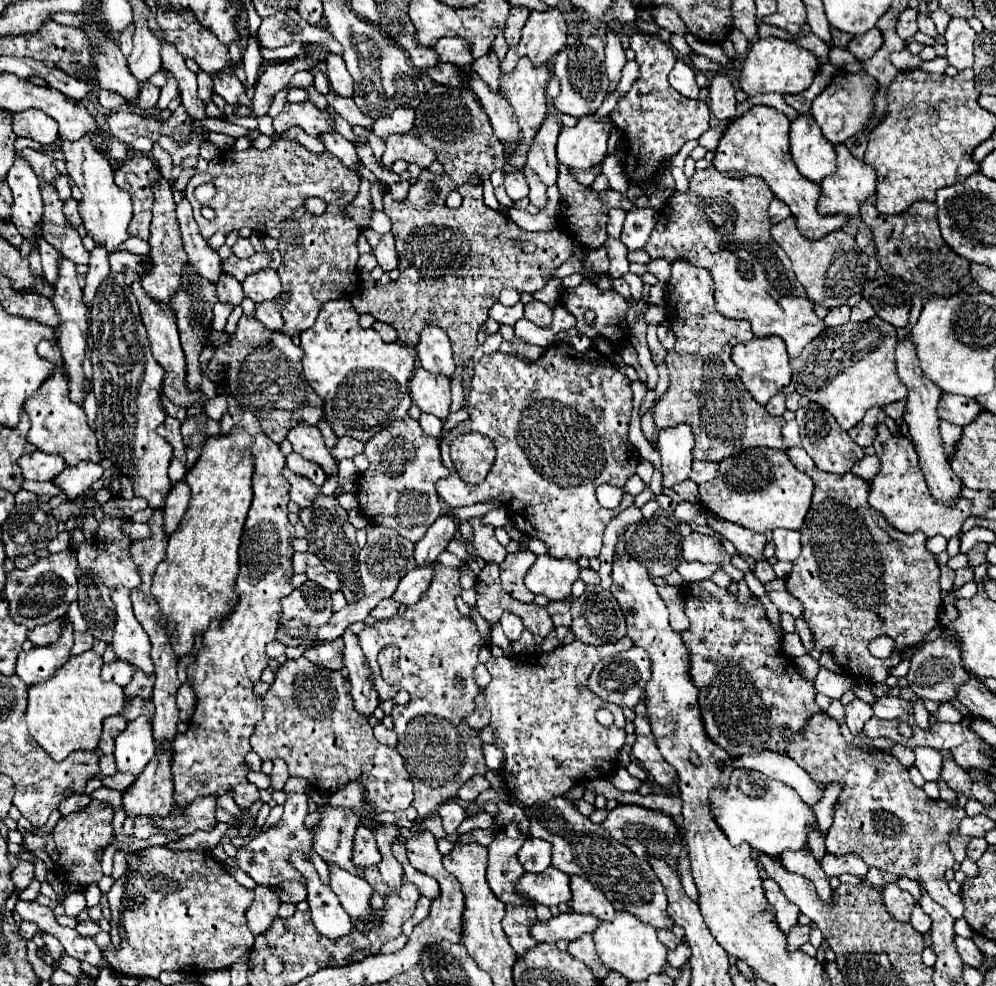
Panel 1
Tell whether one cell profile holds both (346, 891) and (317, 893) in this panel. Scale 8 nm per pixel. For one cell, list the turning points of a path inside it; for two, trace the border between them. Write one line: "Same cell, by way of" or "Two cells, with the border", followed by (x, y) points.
Two cells, with the border (330, 886), (339, 899), (341, 906), (343, 906), (351, 918)

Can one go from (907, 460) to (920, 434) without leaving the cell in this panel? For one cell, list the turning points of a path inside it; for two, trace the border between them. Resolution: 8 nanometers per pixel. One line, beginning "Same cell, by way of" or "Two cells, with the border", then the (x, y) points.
Two cells, with the border (909, 435), (909, 438), (911, 438), (915, 445), (915, 450), (917, 450), (920, 467), (925, 475), (925, 480), (929, 485), (931, 494), (943, 502)

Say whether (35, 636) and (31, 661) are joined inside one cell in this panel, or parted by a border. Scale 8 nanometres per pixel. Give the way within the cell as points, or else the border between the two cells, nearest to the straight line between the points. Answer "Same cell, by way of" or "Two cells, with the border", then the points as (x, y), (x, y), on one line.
Two cells, with the border (36, 647), (47, 647), (51, 644), (54, 644), (61, 637), (63, 630), (66, 630), (66, 625), (68, 621)

